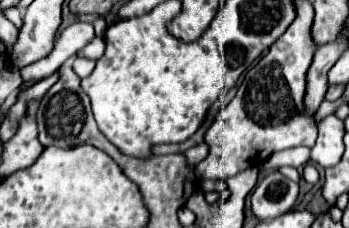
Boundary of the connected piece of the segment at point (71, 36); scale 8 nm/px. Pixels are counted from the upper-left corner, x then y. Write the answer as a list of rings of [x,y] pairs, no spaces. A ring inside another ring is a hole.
[[[76,21],[72,25],[68,25],[58,37],[56,37],[56,45],[50,51],[50,55],[46,59],[40,59],[38,63],[32,63],[30,67],[20,69],[20,75],[24,81],[28,79],[44,79],[50,77],[54,71],[58,71],[58,67],[74,57],[84,45],[88,45],[94,37],[94,29],[92,23],[84,23],[84,21]]]

